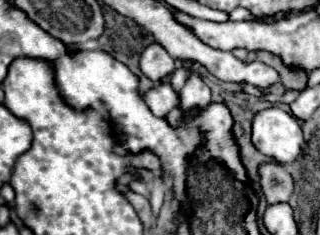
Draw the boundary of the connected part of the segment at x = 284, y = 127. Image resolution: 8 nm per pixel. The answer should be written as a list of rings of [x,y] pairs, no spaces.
[[[273,106],[253,116],[251,142],[267,158],[291,164],[301,152],[303,132],[289,112]]]

